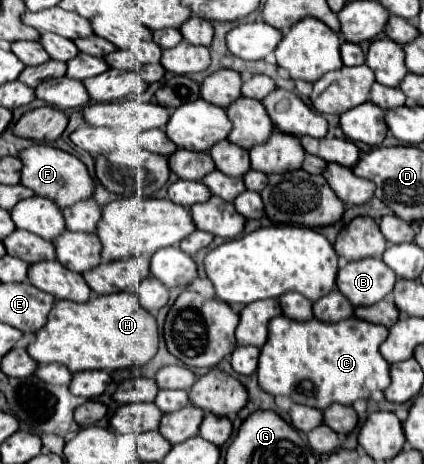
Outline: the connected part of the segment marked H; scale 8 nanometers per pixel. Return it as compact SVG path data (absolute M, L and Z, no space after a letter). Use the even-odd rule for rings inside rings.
M115 292L93 296L83 304L57 300L49 312L47 324L35 334L35 342L27 352L39 364L65 364L71 372L81 370L119 370L145 366L159 346L159 330L155 318L141 306L133 292Z

